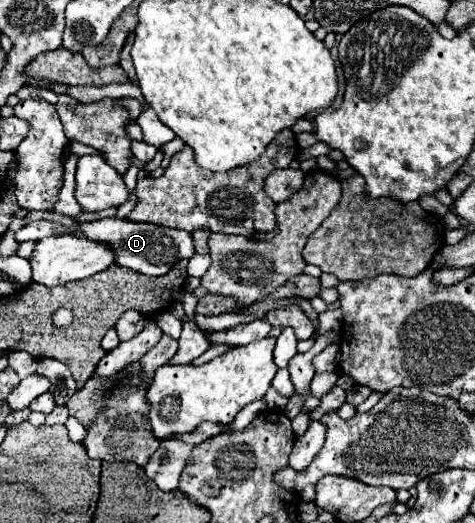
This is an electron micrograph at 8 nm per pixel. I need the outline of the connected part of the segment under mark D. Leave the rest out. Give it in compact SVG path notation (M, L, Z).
M109 217L109 219L97 219L91 223L79 223L79 225L69 225L69 227L63 227L59 223L51 223L51 225L53 225L51 227L53 235L81 235L83 239L109 243L109 247L115 249L115 255L117 255L115 263L119 267L127 267L151 277L165 275L179 259L189 259L195 253L191 233L181 231L181 229L159 227L151 223L135 223L129 219Z

